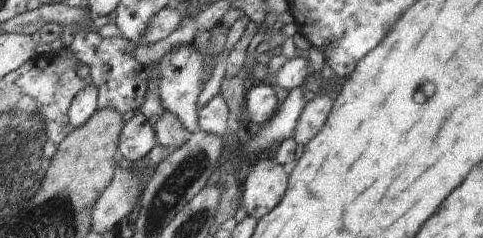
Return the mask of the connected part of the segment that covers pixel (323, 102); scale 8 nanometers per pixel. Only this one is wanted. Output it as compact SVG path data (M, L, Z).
M323 93L306 103L297 119L292 135L297 144L307 145L321 131L331 113L331 108L332 100Z

